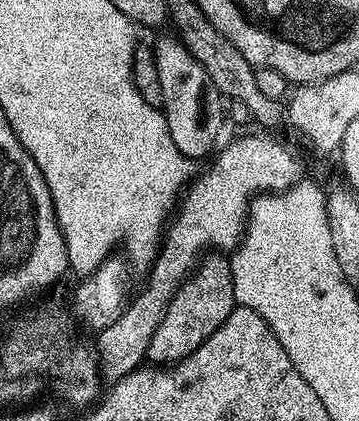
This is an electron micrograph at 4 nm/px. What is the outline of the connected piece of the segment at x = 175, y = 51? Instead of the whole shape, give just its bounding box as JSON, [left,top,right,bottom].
[151,34,223,161]

